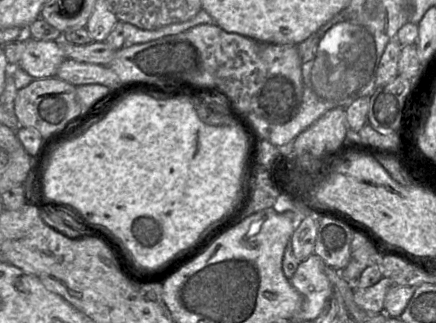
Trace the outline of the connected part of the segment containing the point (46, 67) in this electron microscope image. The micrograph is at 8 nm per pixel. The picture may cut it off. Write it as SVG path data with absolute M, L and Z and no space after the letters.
M25 34L24 45L19 66L35 79L55 76L58 67L66 59L61 40L36 40Z

